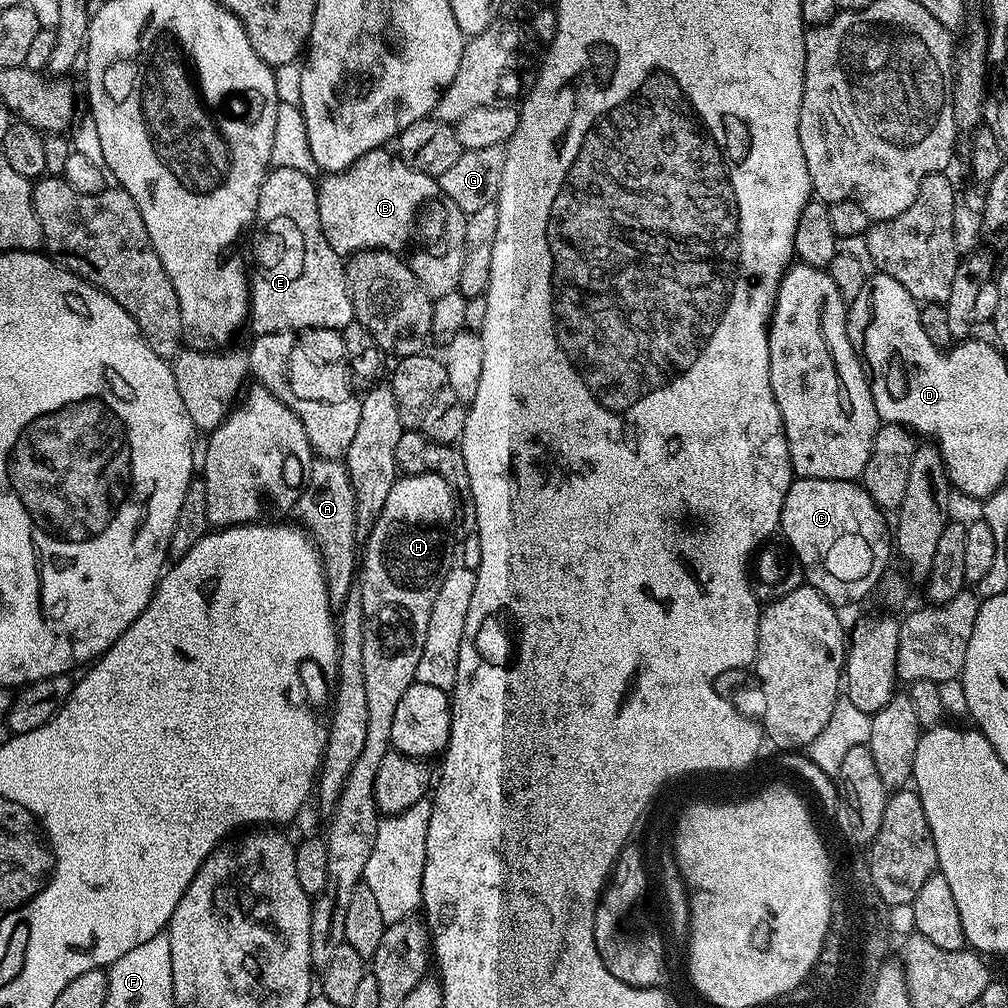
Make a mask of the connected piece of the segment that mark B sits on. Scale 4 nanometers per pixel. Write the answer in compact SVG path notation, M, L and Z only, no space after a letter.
M387 147L370 150L346 170L325 175L324 181L319 181L316 197L322 234L326 234L326 242L330 242L332 249L342 258L350 257L355 252L364 252L368 248L382 248L399 253L400 248L406 247L412 236L412 223L415 222L420 207L427 200L440 196L437 177L422 174L422 170L414 170L414 166L406 166L399 154L392 153L391 156L388 151Z

